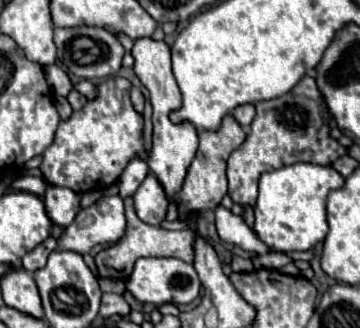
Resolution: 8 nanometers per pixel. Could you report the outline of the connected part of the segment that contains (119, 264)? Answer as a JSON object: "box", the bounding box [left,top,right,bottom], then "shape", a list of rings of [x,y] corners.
{"box":[94,196,194,280],"shape":[[[128,196],[126,198],[126,218],[128,218],[128,228],[126,228],[126,234],[124,238],[114,246],[114,248],[108,248],[104,252],[100,252],[94,262],[96,262],[96,268],[98,268],[98,276],[100,278],[116,278],[116,280],[126,280],[134,268],[134,262],[138,258],[180,258],[184,262],[192,262],[192,242],[194,242],[194,232],[190,230],[164,230],[164,228],[158,228],[158,226],[150,226],[150,224],[144,224],[136,212],[134,212],[134,204],[132,204],[132,198]]]}

